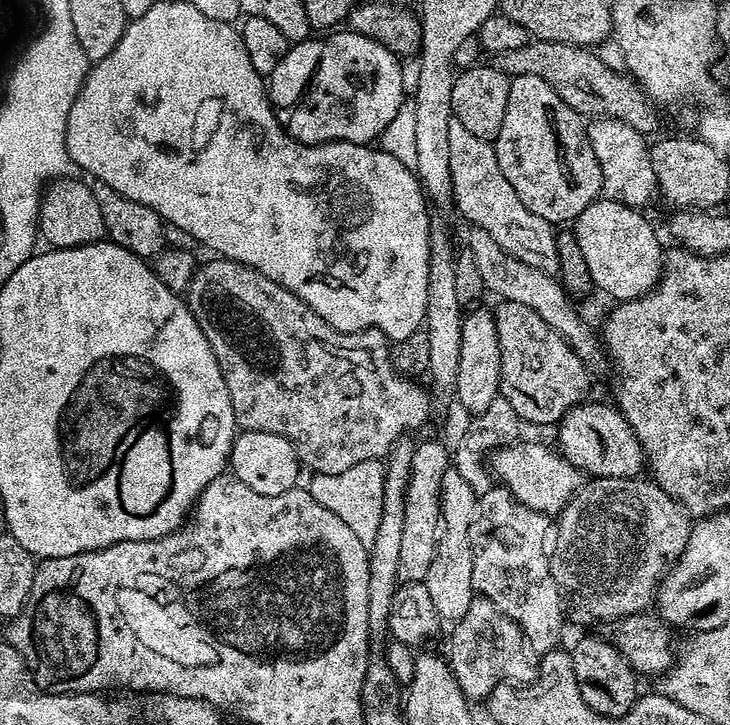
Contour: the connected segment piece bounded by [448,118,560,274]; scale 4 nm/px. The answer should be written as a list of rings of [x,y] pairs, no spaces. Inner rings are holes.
[[[456,119],[450,122],[448,130],[450,141],[450,178],[452,179],[452,198],[455,211],[460,211],[471,227],[486,230],[507,256],[526,262],[549,274],[559,273],[556,253],[557,229],[546,218],[534,214],[514,194],[514,186],[506,182],[506,174],[498,166],[496,149],[491,143],[475,134],[470,134],[466,126]]]

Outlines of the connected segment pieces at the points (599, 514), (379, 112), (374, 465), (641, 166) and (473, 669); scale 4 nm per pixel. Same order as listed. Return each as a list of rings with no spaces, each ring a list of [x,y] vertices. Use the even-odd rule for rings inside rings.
[[[597,476],[581,483],[579,490],[570,498],[568,505],[555,517],[556,545],[551,545],[548,565],[554,582],[560,587],[561,593],[570,601],[570,620],[576,624],[600,624],[620,620],[623,616],[633,616],[639,612],[647,613],[653,607],[660,581],[668,573],[669,568],[679,561],[686,550],[686,544],[692,534],[693,521],[684,507],[676,500],[670,498],[655,482],[648,478],[606,478]]]
[[[349,30],[321,36],[321,40],[293,43],[278,62],[267,85],[272,107],[288,135],[300,144],[341,140],[371,145],[406,103],[401,57],[378,41]]]
[[[379,460],[358,462],[342,474],[315,474],[306,484],[308,493],[326,510],[338,514],[346,526],[350,526],[358,542],[371,549],[374,538],[378,538],[378,522],[382,519],[382,496],[384,494],[384,464]]]
[[[596,118],[587,125],[590,146],[594,146],[594,158],[598,158],[598,166],[602,170],[604,186],[603,195],[609,200],[617,200],[619,204],[628,204],[640,210],[655,197],[658,192],[654,166],[648,153],[650,144],[645,133],[639,132],[626,122]]]
[[[473,598],[470,610],[460,620],[455,621],[452,632],[452,645],[446,651],[448,665],[452,667],[454,678],[458,678],[458,686],[462,686],[462,694],[470,702],[487,701],[489,693],[504,679],[508,671],[516,671],[524,656],[526,641],[524,632],[494,602],[483,598]]]

